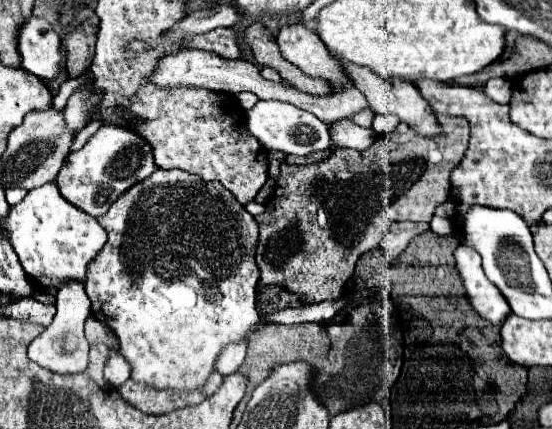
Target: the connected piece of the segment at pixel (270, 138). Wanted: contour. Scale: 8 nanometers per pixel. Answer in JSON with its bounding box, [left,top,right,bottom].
[247,100,331,156]

